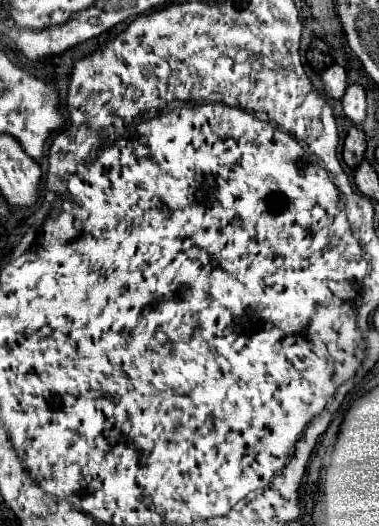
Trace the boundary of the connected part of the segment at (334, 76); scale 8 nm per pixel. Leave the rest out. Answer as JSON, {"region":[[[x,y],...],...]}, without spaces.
{"region":[[[330,64],[328,68],[322,70],[322,80],[324,80],[324,90],[328,92],[330,98],[342,98],[346,90],[346,72],[340,64]]]}

